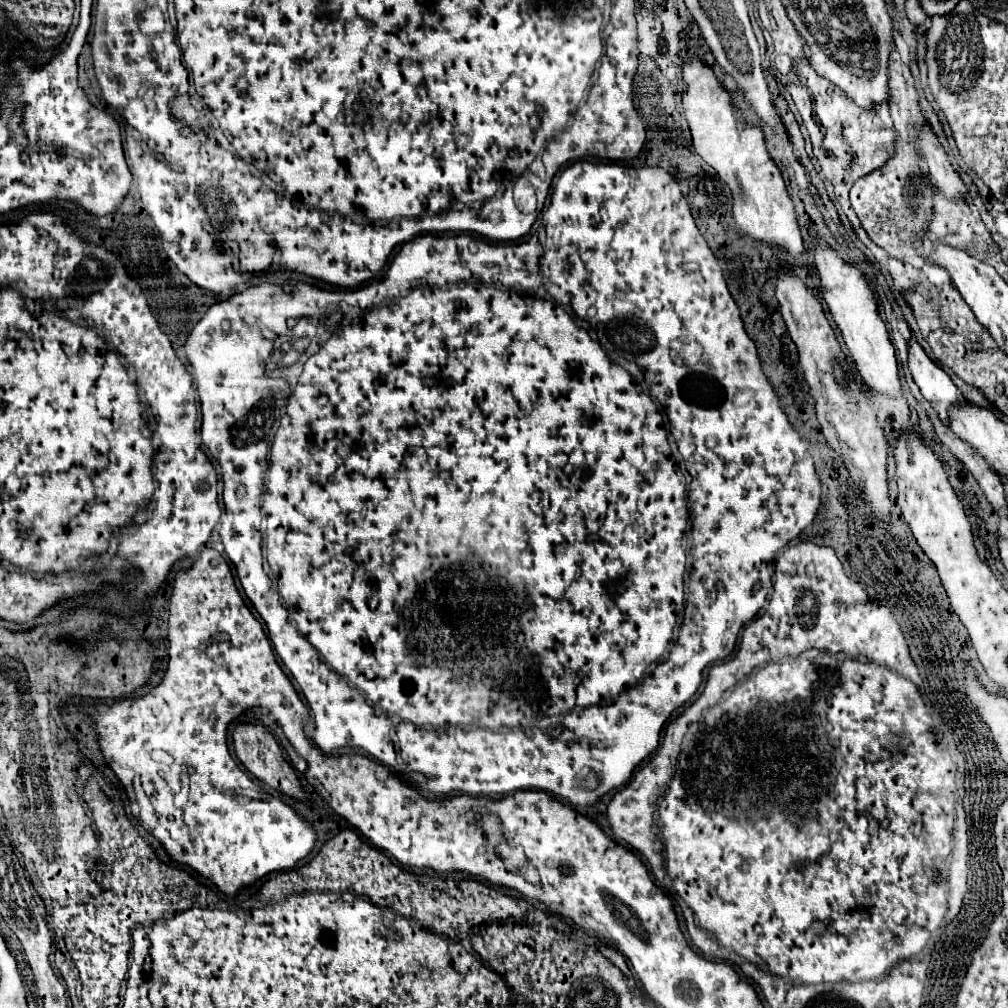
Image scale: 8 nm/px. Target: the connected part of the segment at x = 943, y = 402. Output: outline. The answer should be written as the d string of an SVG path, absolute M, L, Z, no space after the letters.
M914 336L908 340L908 370L912 372L912 378L924 398L932 402L942 422L948 424L948 406L950 402L960 400L962 394L950 376L926 356L924 348L916 342Z

